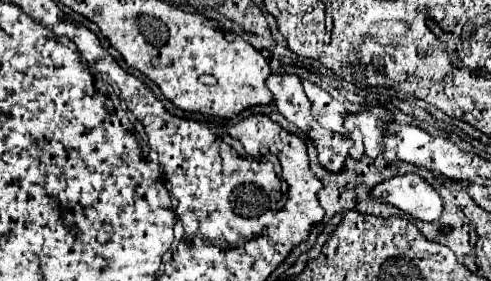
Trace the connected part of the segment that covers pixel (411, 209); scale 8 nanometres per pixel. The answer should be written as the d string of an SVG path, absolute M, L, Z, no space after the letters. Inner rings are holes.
M418 173L396 175L378 183L372 189L372 197L392 203L394 207L420 221L438 221L444 211L440 193Z

